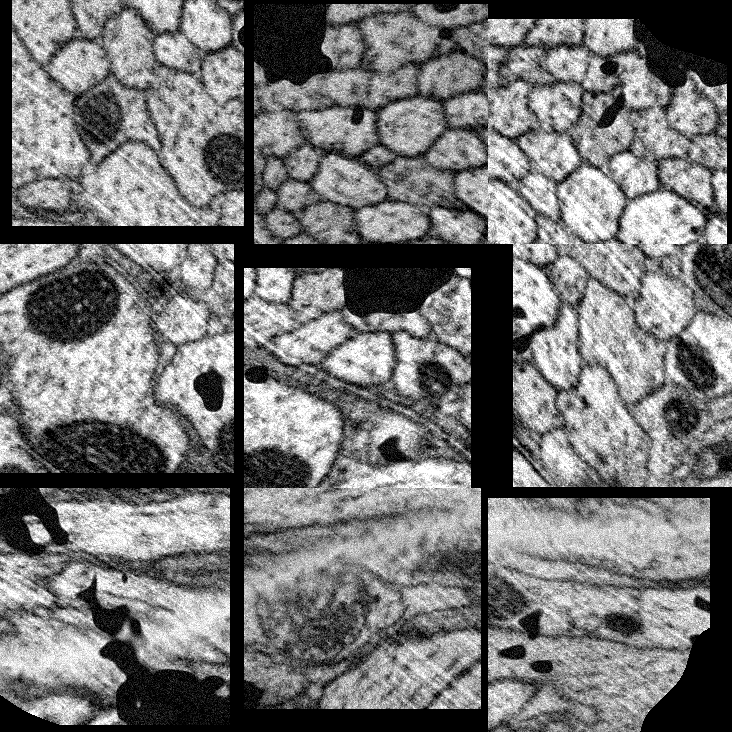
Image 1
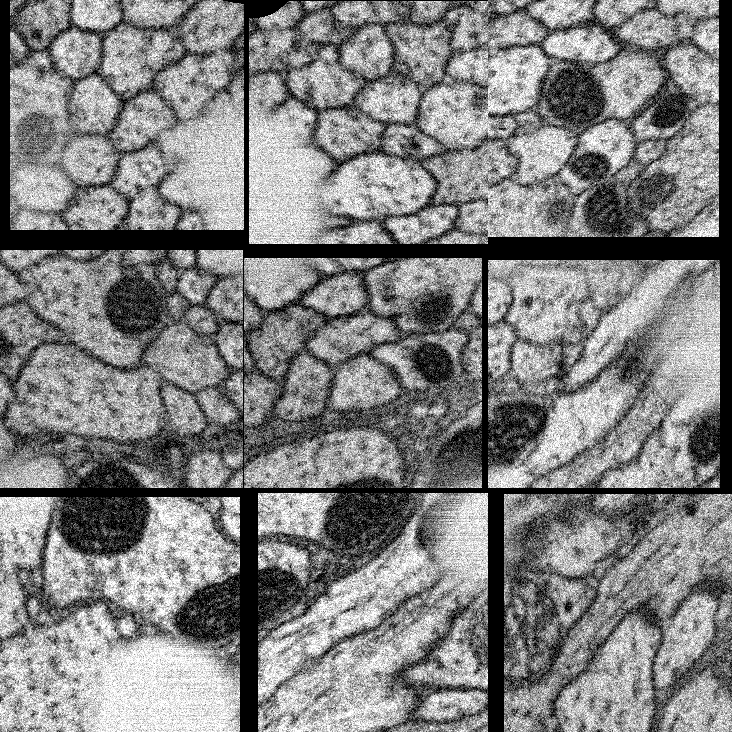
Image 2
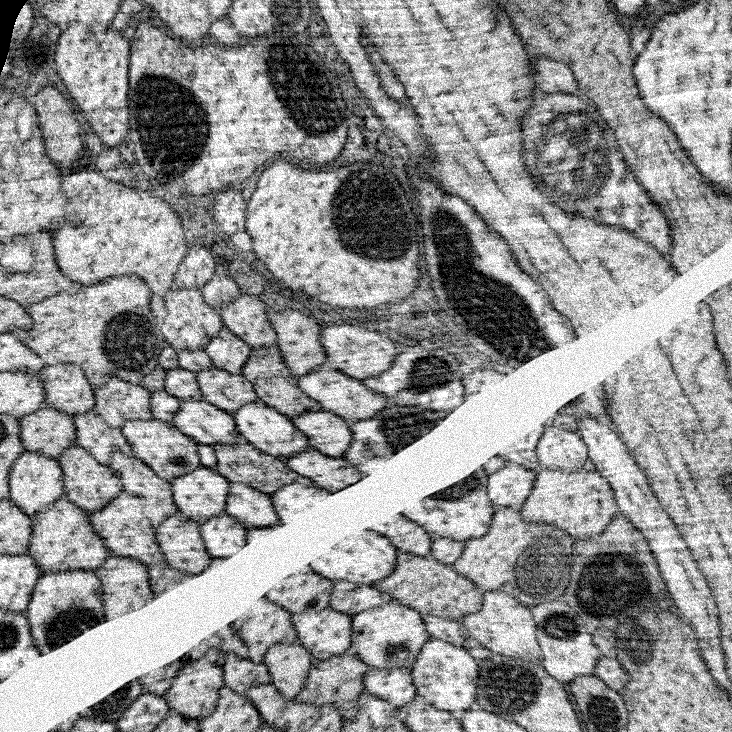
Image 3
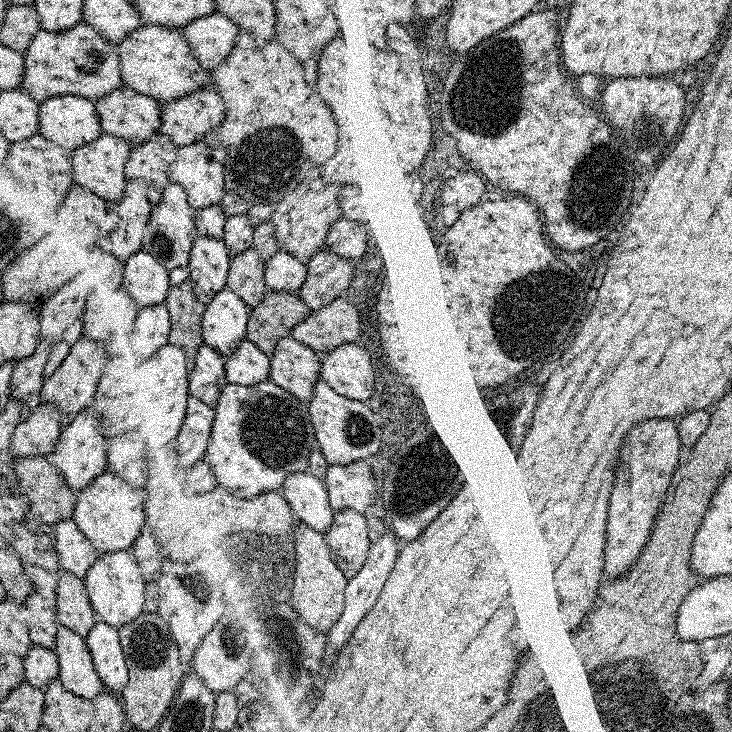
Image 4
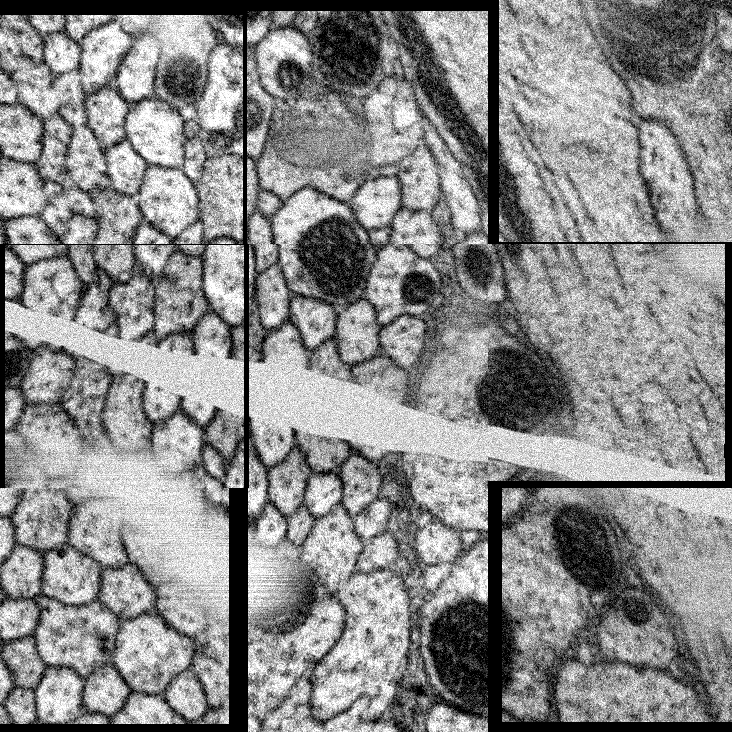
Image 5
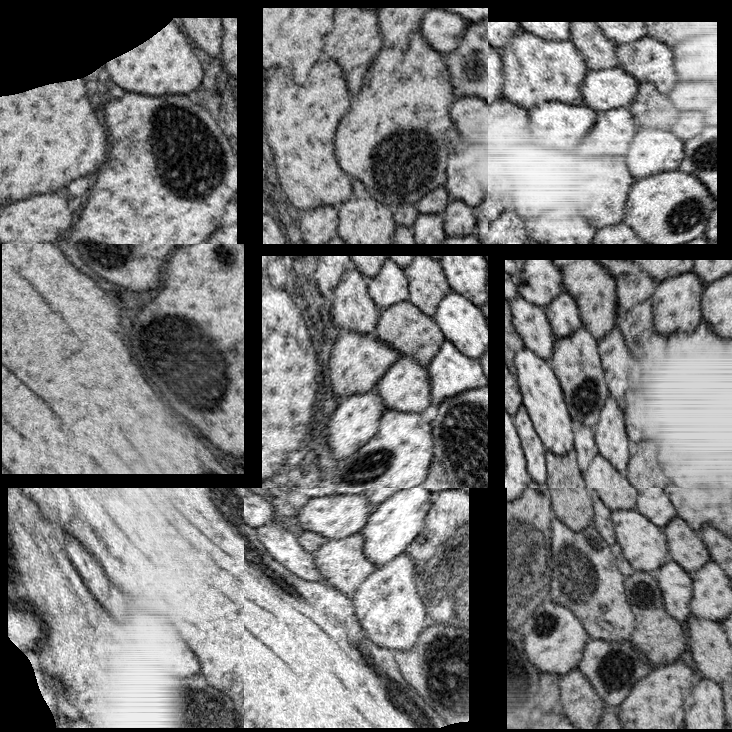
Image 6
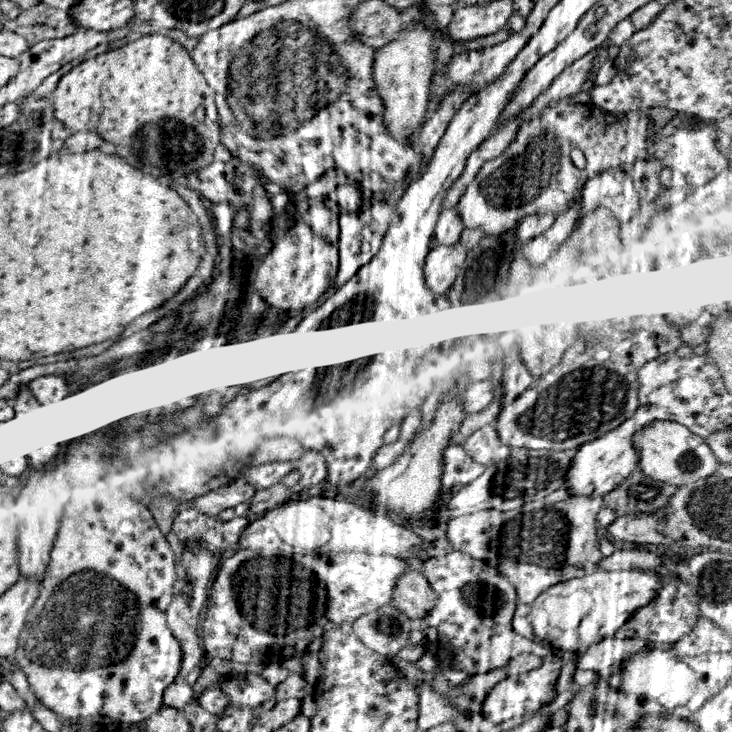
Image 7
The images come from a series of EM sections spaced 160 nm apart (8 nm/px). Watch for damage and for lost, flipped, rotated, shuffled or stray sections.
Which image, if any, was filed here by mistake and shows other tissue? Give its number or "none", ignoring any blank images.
7

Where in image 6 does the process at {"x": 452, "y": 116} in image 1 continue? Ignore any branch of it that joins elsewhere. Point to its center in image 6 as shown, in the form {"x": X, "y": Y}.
{"x": 564, "y": 316}

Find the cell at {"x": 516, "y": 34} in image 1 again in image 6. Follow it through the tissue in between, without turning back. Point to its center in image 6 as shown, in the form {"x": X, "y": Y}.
{"x": 678, "y": 300}

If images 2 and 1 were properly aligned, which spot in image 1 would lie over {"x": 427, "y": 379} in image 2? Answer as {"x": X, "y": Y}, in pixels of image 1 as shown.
{"x": 414, "y": 404}

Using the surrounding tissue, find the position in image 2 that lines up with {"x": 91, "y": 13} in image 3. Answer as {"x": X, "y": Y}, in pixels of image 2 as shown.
{"x": 0, "y": 595}

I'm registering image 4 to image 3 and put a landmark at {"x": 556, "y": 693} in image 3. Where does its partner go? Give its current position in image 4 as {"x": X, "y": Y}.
{"x": 169, "y": 673}

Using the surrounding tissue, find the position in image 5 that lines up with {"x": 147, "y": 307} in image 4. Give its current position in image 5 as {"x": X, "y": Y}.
{"x": 178, "y": 416}

